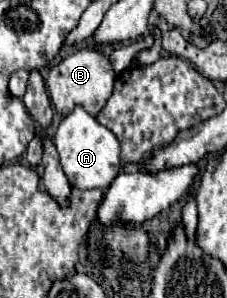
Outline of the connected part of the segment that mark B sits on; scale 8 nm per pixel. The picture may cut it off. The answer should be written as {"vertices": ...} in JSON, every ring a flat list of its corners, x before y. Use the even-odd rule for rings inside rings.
{"vertices":[[84,48,84,50,70,54,68,58,64,58,58,66,54,66,50,70,46,88,50,94,50,102,58,114,68,116,68,112,72,112,72,108,80,104,86,108,86,112,96,116,112,94,114,78,116,78,116,72,114,72,110,60,94,48]]}

